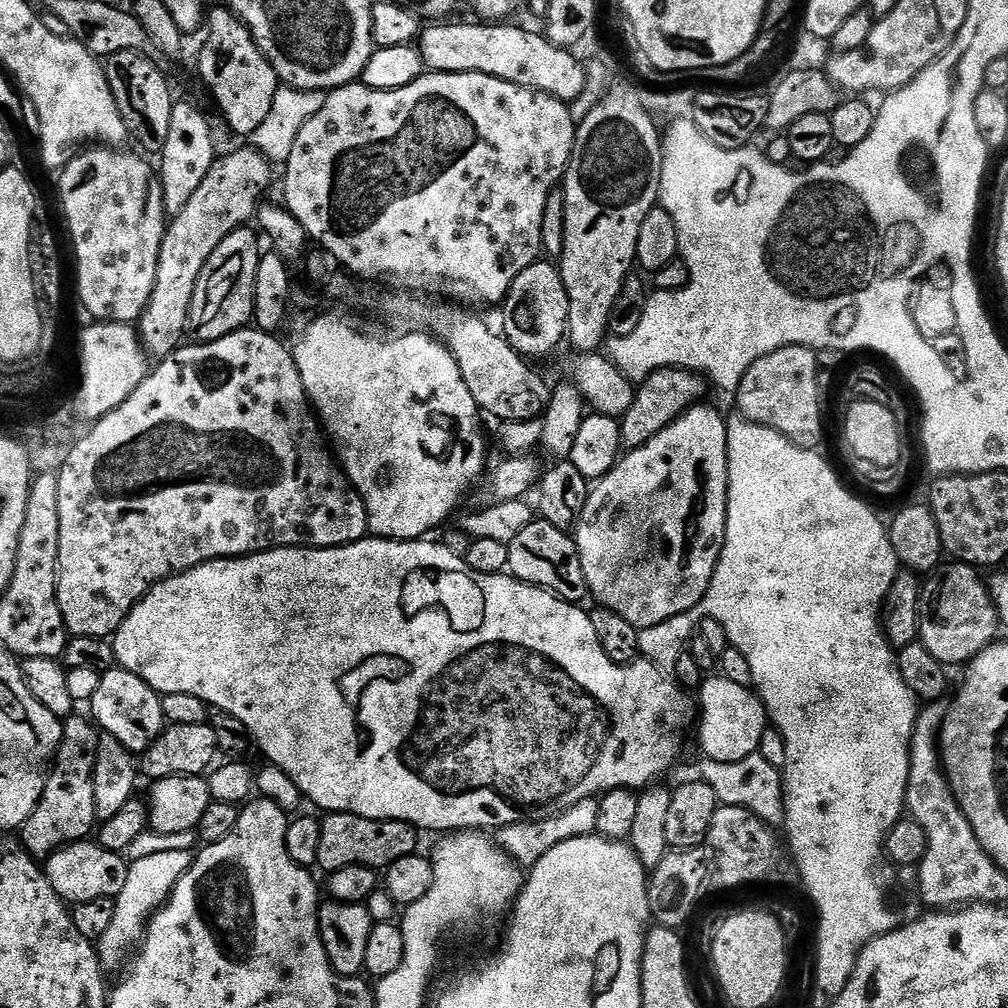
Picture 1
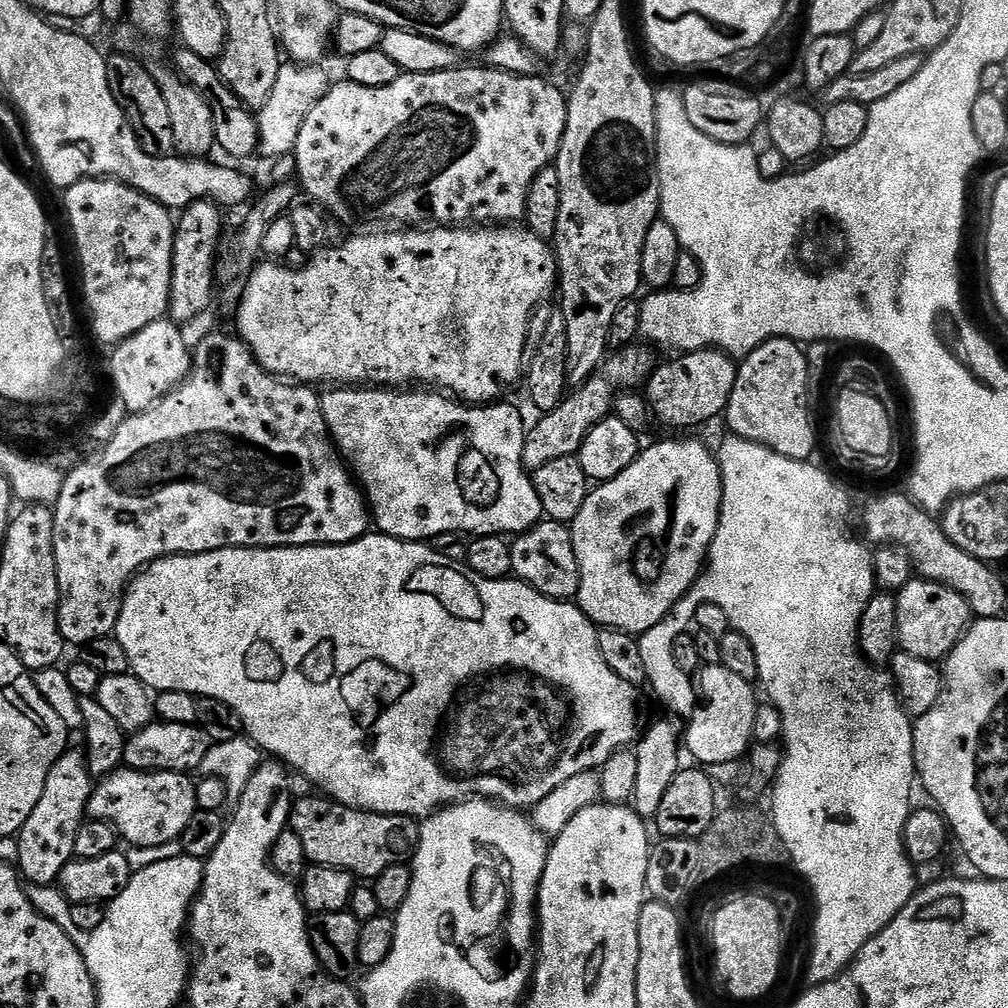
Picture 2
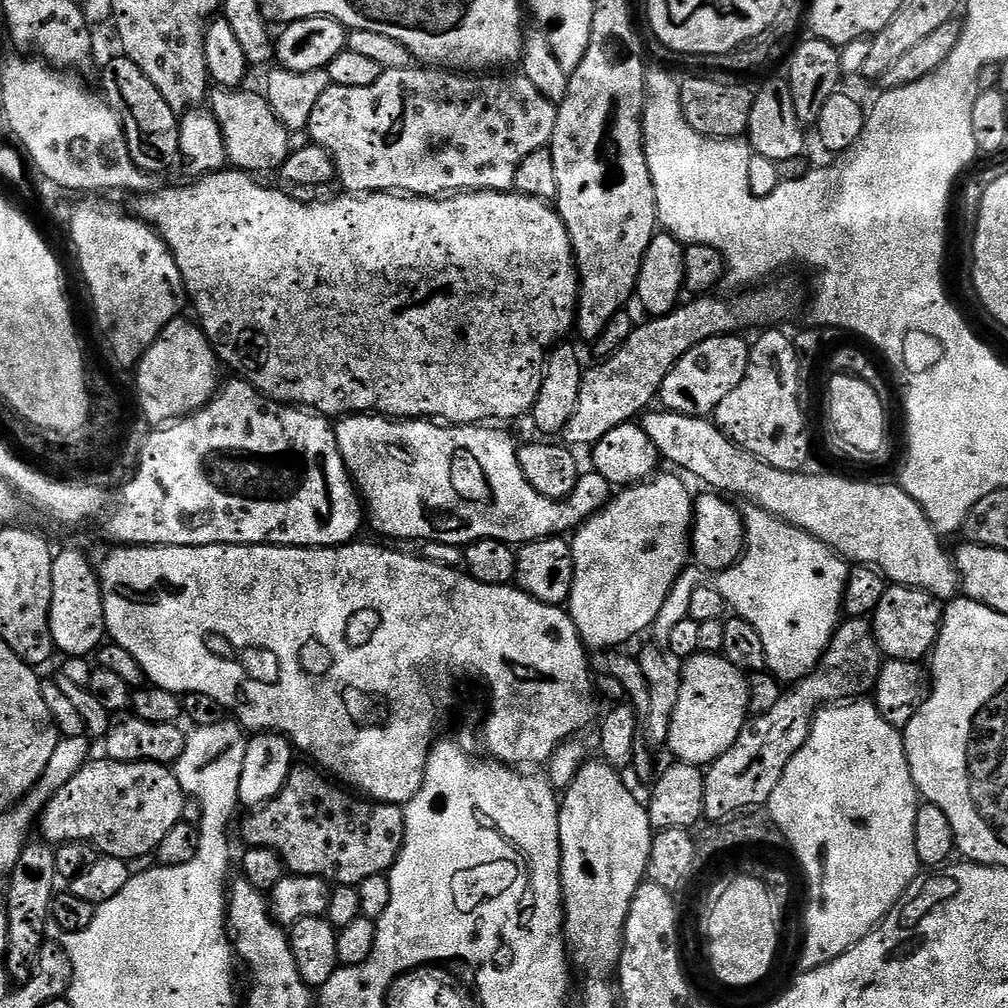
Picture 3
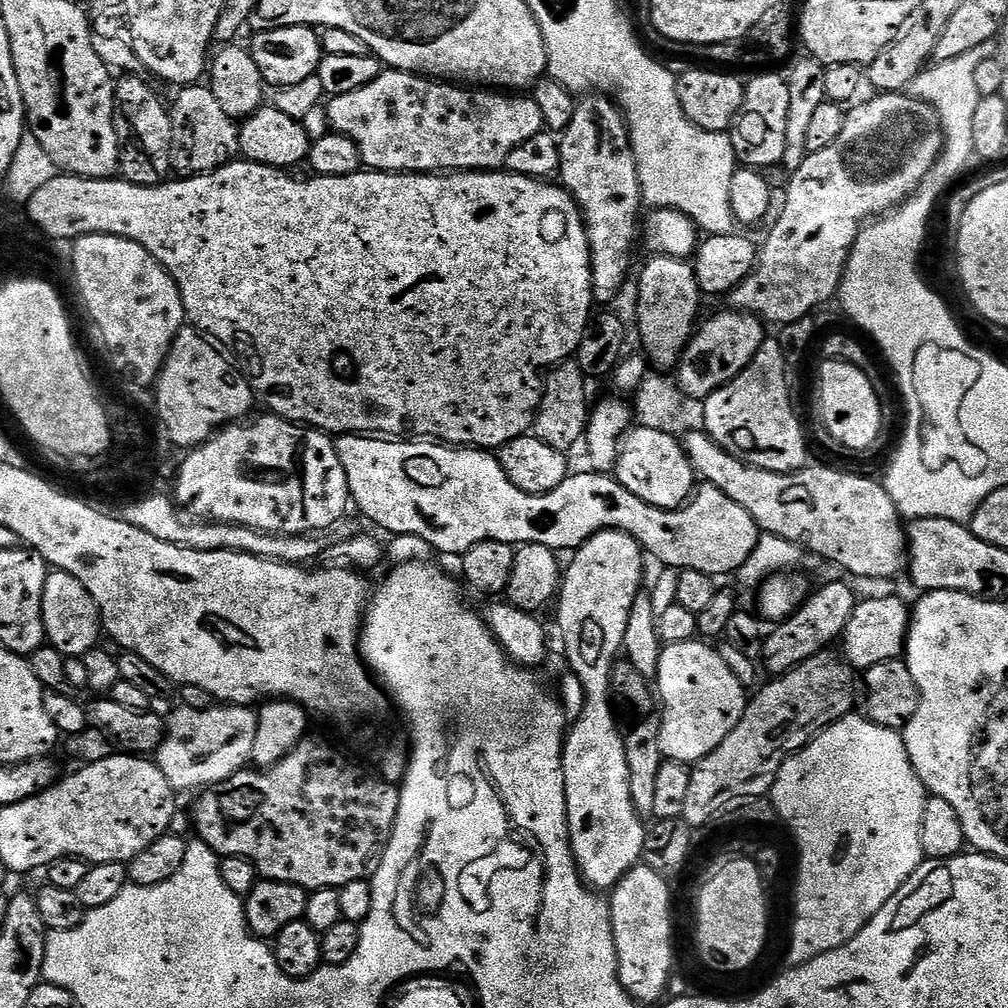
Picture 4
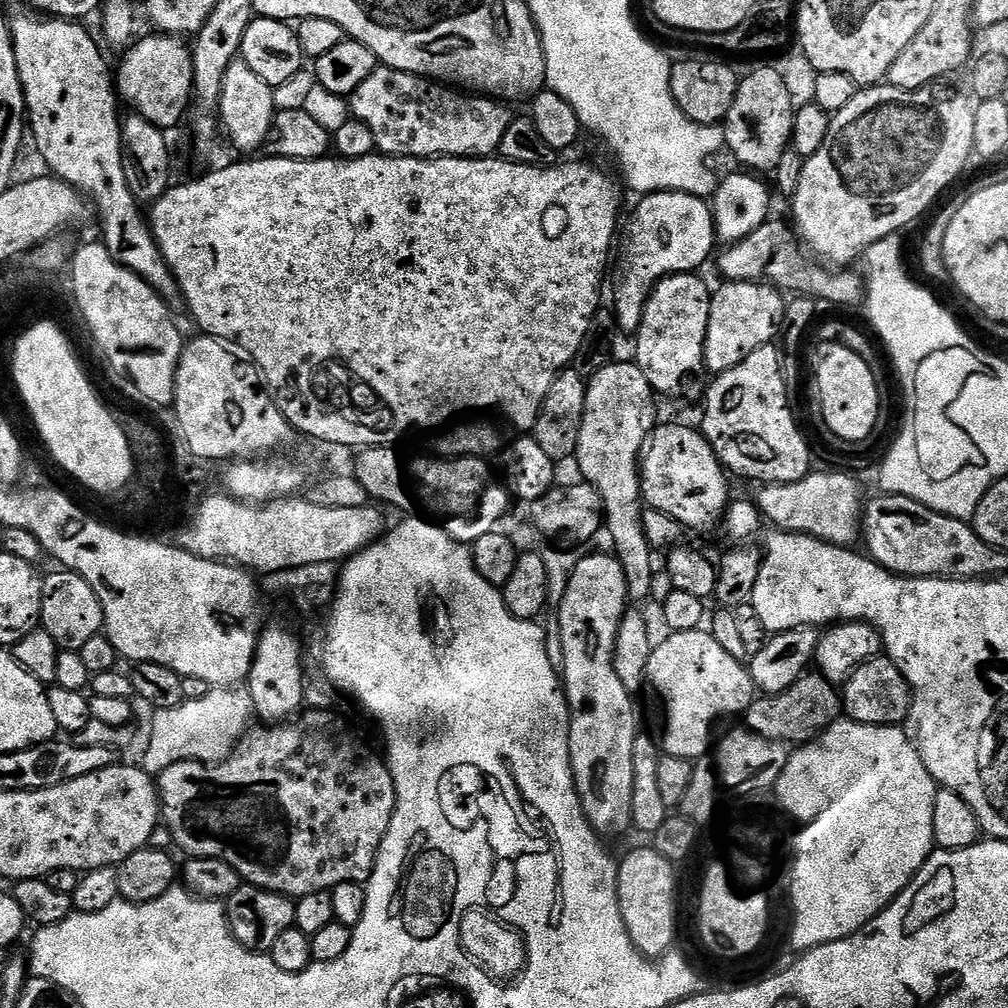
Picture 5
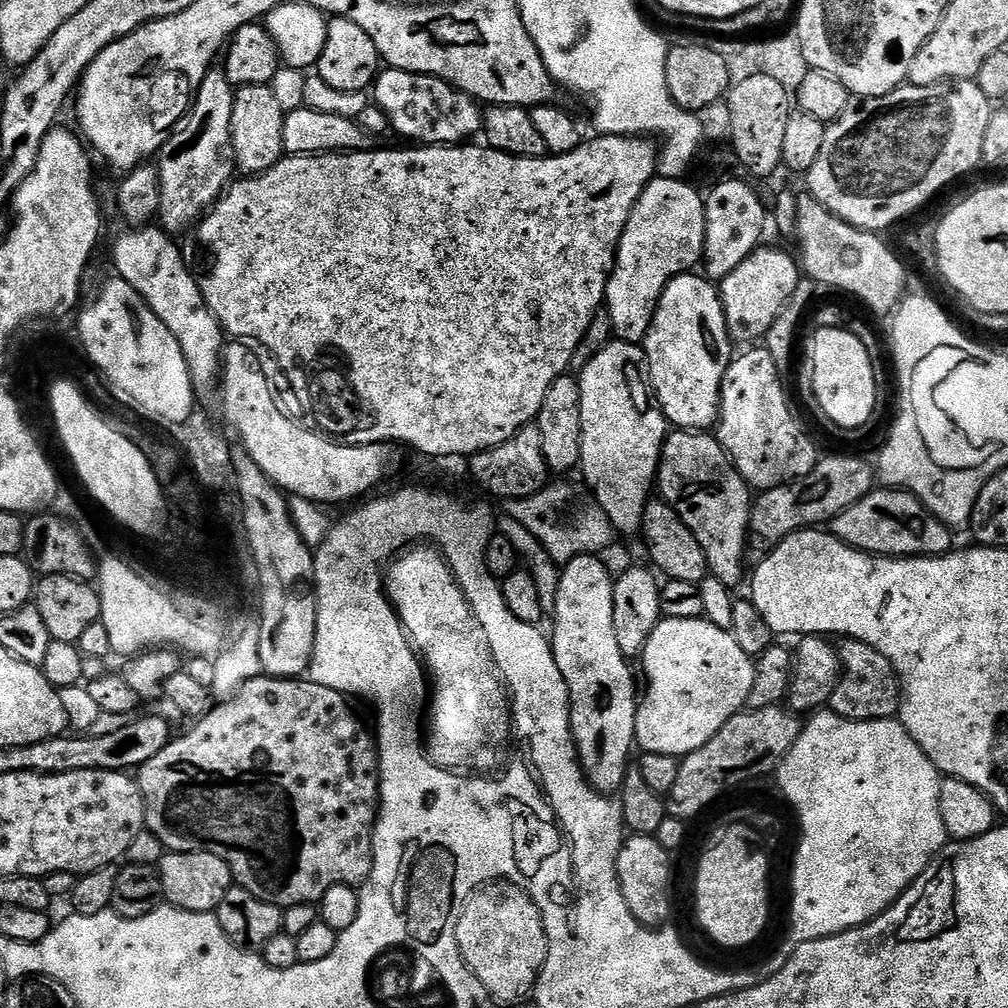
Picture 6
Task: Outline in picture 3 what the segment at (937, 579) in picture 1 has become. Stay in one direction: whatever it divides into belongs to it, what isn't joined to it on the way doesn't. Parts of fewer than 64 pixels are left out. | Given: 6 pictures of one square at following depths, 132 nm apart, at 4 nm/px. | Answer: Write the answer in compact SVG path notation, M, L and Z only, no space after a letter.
M885 587L876 611L870 616L872 632L881 653L890 660L923 661L931 653L940 633L941 601L917 588Z

